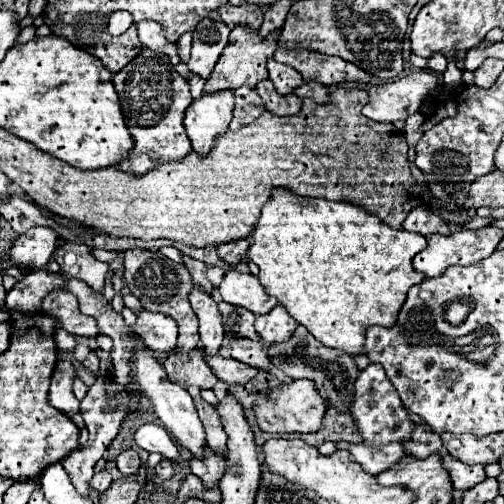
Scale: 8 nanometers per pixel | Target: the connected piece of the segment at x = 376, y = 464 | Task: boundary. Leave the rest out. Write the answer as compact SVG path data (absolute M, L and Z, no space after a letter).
M350 444L348 452L354 462L358 462L368 474L374 476L388 470L392 464L396 464L406 456L402 452L402 444L386 444L382 448L370 448L366 444Z

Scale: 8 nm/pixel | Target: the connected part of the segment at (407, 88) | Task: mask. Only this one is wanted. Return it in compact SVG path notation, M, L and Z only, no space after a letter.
M412 72L402 80L378 84L368 88L368 104L364 114L374 122L396 122L406 120L410 114L418 112L422 98L428 96L438 84L432 72Z

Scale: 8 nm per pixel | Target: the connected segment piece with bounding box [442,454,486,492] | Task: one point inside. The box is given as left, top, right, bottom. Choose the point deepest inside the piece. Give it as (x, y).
(464, 476)

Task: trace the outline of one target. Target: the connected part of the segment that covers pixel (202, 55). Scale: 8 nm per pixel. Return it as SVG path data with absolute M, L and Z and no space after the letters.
M202 20L194 30L192 40L192 56L188 62L190 72L198 74L200 78L208 78L218 62L218 56L228 44L230 28L218 20Z

